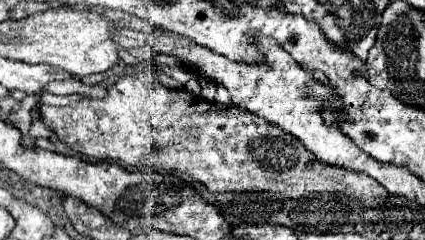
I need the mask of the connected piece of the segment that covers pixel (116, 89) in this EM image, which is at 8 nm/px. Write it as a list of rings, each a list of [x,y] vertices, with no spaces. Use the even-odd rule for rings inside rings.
[[[149,74],[121,76],[109,88],[103,100],[85,98],[69,106],[39,104],[39,118],[49,130],[59,136],[61,142],[65,142],[75,152],[85,154],[87,158],[91,158],[91,162],[115,162],[126,169],[139,171],[149,166],[163,168],[164,173],[183,172],[193,176],[197,182],[205,184],[207,190],[213,192],[269,190],[281,192],[287,198],[307,198],[315,192],[343,192],[359,198],[367,208],[383,204],[383,200],[389,196],[389,192],[367,174],[317,162],[317,158],[297,138],[279,130],[275,124],[251,114],[249,110],[239,110],[237,106],[221,108],[217,102],[207,102],[187,90],[165,88],[157,78]]]

